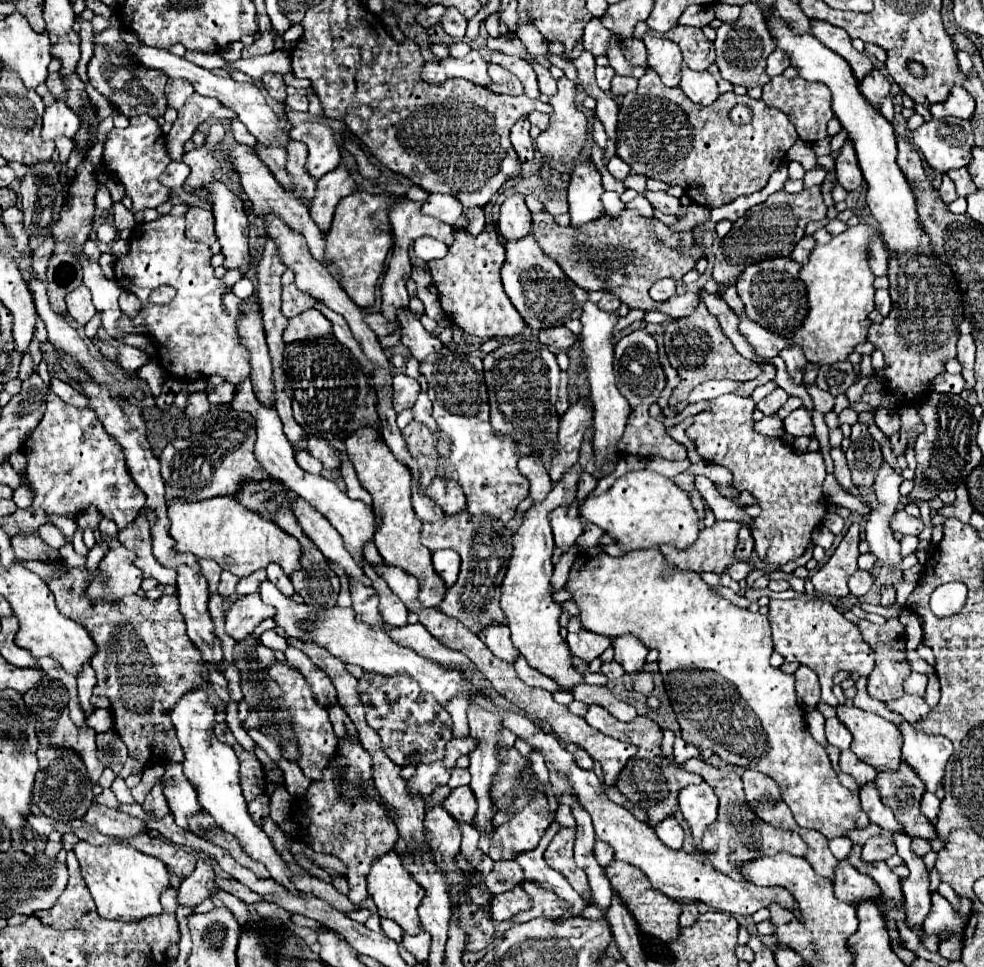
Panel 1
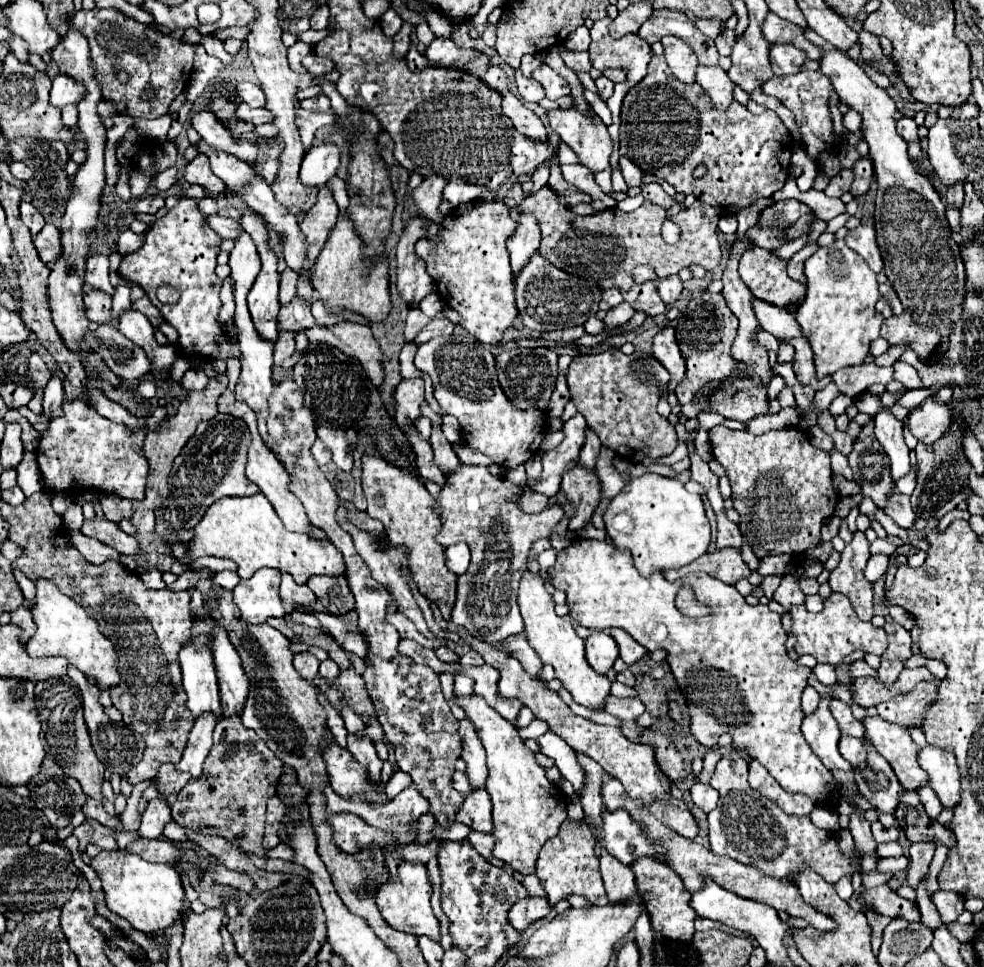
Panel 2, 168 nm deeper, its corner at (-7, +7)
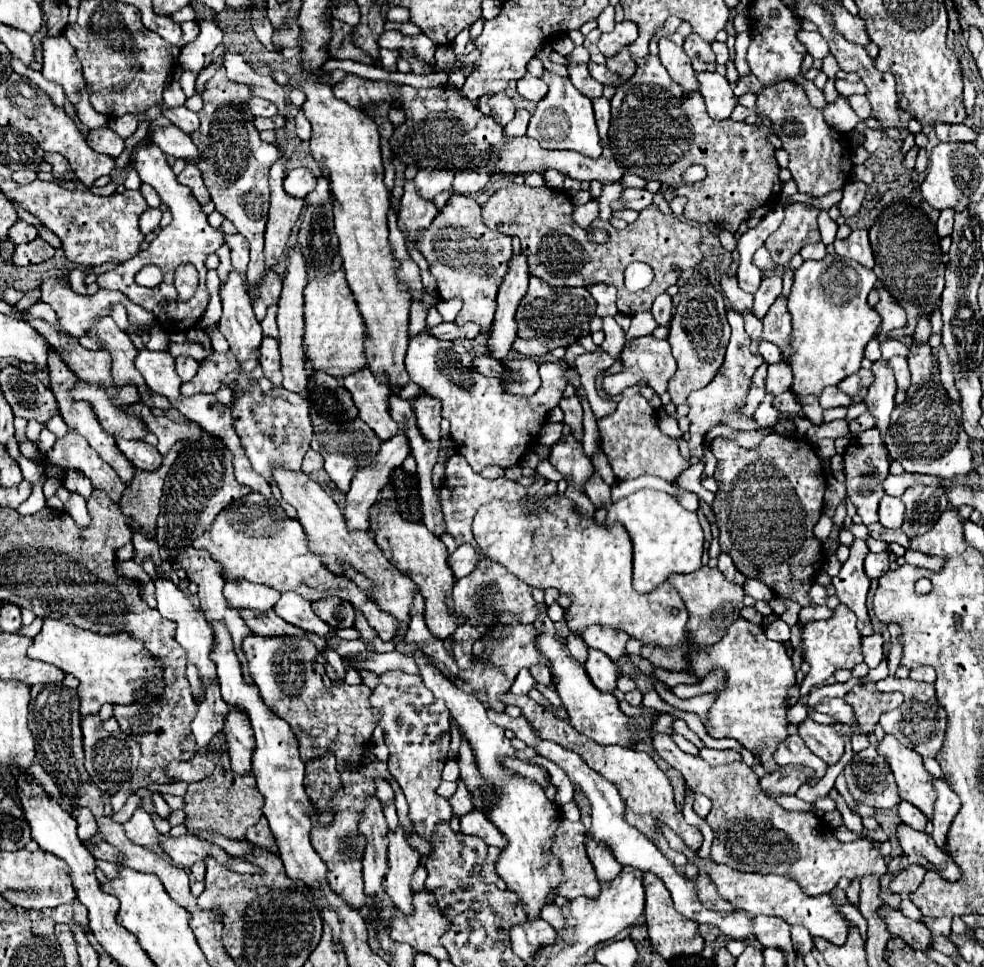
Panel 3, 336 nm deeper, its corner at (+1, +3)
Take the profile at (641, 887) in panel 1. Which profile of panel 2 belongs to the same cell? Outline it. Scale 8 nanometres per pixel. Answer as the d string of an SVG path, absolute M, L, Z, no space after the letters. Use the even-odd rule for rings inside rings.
M650 857L636 859L630 865L630 869L634 871L638 893L642 895L644 905L648 909L652 929L656 933L660 933L662 937L668 937L668 939L674 939L674 941L692 941L696 911L690 907L690 893L684 891L682 879L678 879L678 875L674 871L670 871L668 865L654 861Z

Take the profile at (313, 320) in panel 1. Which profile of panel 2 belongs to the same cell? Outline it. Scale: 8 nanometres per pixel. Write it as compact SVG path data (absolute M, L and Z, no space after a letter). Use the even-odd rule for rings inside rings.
M340 321L330 327L312 325L310 329L302 331L308 341L314 343L328 343L332 347L338 347L346 355L352 355L360 359L366 375L374 385L380 385L384 379L382 373L382 351L378 347L378 341L374 339L368 325L358 325L350 321Z

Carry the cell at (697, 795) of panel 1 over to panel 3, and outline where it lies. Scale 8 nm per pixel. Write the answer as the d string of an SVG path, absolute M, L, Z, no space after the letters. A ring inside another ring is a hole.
M696 793L694 795L694 811L704 819L708 813L710 813L710 809L712 809L712 803L710 803L710 799L706 797L706 795L700 795L700 793Z

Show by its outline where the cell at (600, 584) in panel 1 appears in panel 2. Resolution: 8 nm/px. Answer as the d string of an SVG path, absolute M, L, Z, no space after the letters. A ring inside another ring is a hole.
M576 539L570 547L558 553L558 559L548 573L552 575L552 585L566 591L570 615L578 625L594 631L620 627L648 651L664 649L668 653L668 665L686 699L690 711L690 731L698 743L704 747L716 747L718 737L728 733L732 735L732 747L760 761L784 791L802 793L814 799L816 807L834 807L834 801L840 797L838 783L832 771L824 767L800 733L800 715L804 715L800 709L800 695L808 685L808 675L812 675L812 669L802 667L788 657L784 649L788 635L778 613L760 603L748 605L732 585L712 579L706 573L690 573L674 583L668 583L660 571L654 571L650 577L642 577L636 571L630 553L616 549L608 541ZM684 585L692 587L696 599L710 609L708 615L692 619L678 611L674 599Z

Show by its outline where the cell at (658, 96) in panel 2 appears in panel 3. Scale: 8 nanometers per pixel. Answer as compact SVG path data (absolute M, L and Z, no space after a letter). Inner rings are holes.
M658 57L636 59L634 77L616 89L616 95L612 97L612 121L608 135L612 155L618 163L626 167L626 171L646 181L656 179L664 187L674 185L676 187L674 191L688 199L684 217L694 223L706 225L712 235L718 235L718 231L736 233L742 221L762 219L768 211L774 209L774 205L780 199L782 189L782 183L778 179L780 167L774 159L774 147L766 141L766 127L758 131L756 125L734 123L732 119L724 121L710 119L702 95L698 91L686 91L678 83L674 83ZM690 165L704 165L708 171L706 179L694 185L686 185L682 181L682 175Z

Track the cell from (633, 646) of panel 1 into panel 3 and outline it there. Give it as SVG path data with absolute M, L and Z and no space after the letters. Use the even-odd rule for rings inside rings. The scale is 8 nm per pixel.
M586 627L586 631L582 631L582 639L590 649L598 649L616 661L624 655L624 647L630 637L614 627Z

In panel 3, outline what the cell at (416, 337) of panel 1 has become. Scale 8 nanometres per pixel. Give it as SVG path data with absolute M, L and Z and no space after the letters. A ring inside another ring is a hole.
M406 181L404 195L400 199L400 215L398 215L398 227L402 229L402 233L406 233L416 243L418 229L426 229L436 213L438 209L434 201L422 199L418 195L418 189L414 187L414 181Z

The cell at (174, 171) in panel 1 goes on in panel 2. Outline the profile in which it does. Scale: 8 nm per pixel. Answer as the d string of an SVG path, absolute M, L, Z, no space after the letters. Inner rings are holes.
M170 167L170 169L162 171L162 173L158 173L154 181L156 181L156 187L158 187L160 191L170 189L170 187L178 181L178 167Z

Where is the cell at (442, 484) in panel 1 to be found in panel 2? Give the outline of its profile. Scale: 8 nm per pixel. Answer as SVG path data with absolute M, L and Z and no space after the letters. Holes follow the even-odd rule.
M434 427L432 429L432 437L430 437L430 445L434 449L434 463L438 465L440 471L444 473L454 473L462 463L458 459L458 455L452 451L452 445L446 441L446 437L442 435L442 429Z

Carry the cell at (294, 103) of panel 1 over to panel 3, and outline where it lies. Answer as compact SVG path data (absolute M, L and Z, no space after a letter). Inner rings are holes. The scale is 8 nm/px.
M302 111L296 115L296 135L298 135L302 141L310 141L310 135L312 135L310 121L304 117Z

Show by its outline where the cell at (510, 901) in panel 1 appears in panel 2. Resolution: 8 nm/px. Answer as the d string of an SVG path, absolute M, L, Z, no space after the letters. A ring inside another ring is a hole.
M526 897L520 899L518 903L514 903L514 907L510 907L510 923L516 931L526 929L532 921L546 917L550 913L550 905L546 901L546 897Z

